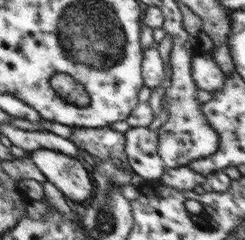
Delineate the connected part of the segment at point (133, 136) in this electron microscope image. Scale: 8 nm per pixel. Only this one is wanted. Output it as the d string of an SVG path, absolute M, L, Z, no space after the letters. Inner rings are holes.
M130 127L126 132L125 153L134 174L157 181L165 171L159 155L159 132L148 127Z

